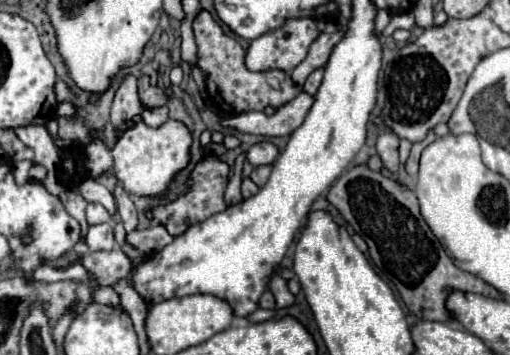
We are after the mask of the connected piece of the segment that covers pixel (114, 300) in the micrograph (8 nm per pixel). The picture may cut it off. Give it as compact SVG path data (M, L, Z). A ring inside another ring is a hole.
M97 287L93 291L93 299L101 305L119 305L119 295L113 287Z

